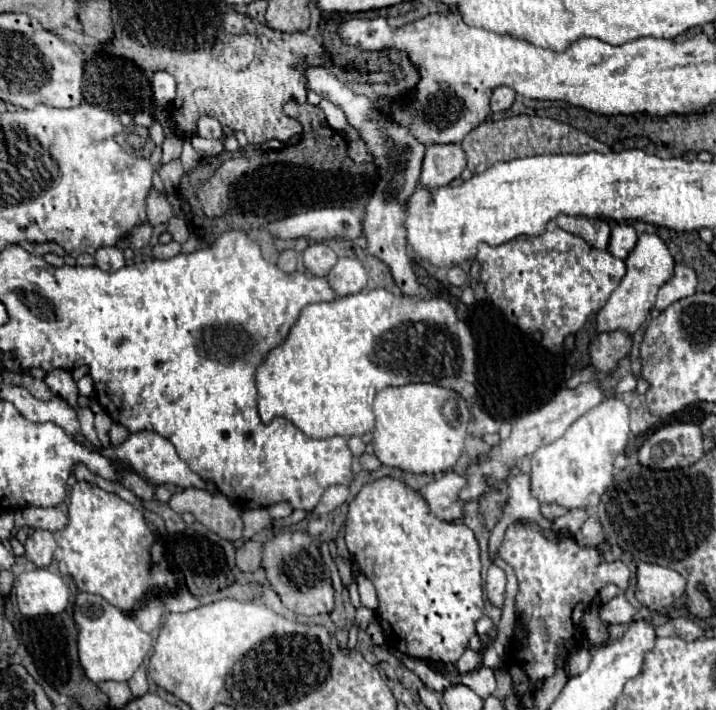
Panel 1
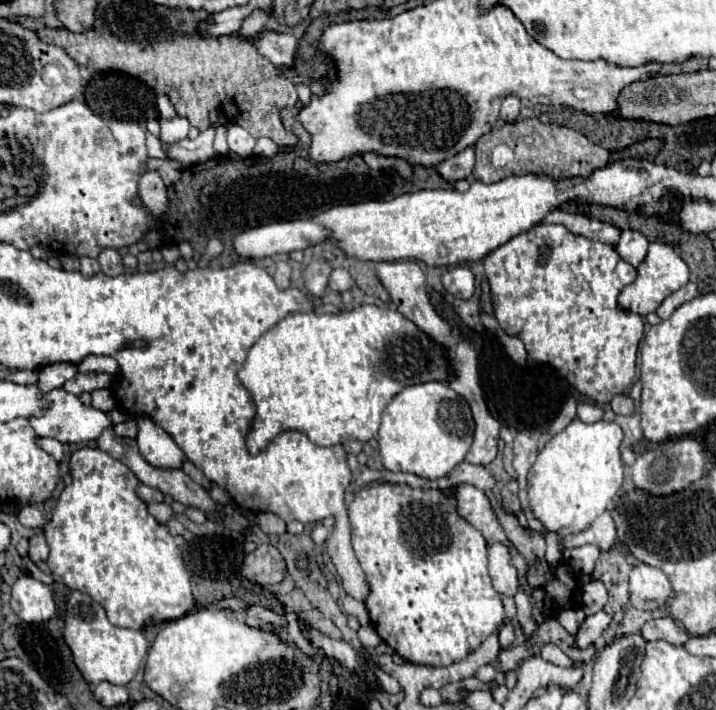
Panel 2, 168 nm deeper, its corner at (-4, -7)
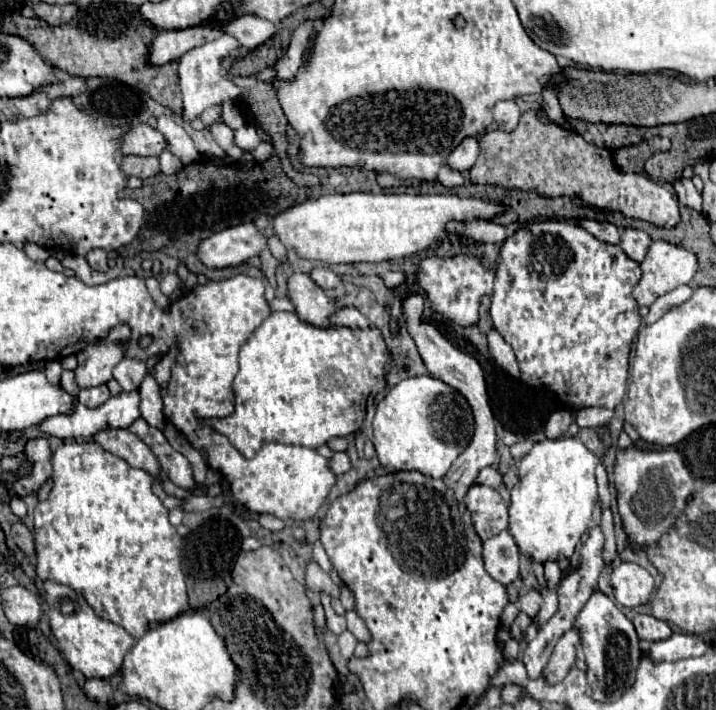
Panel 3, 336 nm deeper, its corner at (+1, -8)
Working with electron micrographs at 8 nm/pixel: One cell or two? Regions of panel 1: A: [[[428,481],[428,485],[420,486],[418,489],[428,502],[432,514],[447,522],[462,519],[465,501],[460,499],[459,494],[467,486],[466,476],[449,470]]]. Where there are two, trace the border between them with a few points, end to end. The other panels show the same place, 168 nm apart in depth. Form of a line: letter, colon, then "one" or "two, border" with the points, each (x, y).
A: one

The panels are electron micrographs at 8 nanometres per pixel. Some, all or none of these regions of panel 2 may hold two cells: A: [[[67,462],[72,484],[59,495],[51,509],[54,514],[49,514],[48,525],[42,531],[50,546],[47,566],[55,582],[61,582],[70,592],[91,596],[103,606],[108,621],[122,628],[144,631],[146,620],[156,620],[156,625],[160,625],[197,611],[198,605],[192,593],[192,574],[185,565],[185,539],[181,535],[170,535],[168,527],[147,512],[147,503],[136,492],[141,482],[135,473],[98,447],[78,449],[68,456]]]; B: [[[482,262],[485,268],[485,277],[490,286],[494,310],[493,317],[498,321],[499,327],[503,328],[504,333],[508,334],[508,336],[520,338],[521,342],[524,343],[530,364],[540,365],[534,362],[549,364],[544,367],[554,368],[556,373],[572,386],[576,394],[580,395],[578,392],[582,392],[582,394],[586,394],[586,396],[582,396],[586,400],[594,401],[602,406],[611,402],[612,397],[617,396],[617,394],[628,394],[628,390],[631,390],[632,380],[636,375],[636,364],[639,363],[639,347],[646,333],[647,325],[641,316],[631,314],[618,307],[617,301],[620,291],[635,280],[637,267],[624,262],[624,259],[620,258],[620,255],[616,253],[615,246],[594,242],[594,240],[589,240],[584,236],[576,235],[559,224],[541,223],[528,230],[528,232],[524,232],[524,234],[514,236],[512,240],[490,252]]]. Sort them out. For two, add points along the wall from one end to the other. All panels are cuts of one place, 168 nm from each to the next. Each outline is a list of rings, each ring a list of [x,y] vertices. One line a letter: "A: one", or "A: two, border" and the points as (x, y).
A: one
B: one

